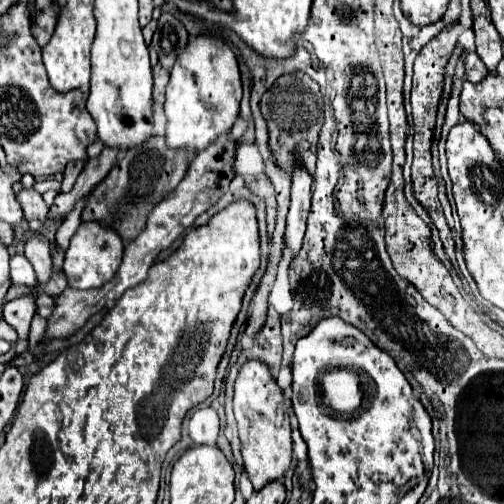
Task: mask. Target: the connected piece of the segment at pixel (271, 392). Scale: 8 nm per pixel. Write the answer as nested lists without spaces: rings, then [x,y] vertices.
[[[248,361],[240,369],[234,385],[234,415],[242,441],[244,469],[254,485],[254,491],[262,489],[270,481],[278,481],[290,467],[292,437],[290,421],[286,413],[286,401],[270,375],[270,369],[260,361]]]

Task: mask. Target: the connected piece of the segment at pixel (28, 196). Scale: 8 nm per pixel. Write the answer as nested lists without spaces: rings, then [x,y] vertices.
[[[22,189],[18,193],[18,201],[22,205],[22,211],[24,211],[24,219],[26,221],[32,221],[32,219],[40,219],[44,221],[46,215],[48,215],[48,205],[44,203],[42,195],[36,193],[34,189]]]

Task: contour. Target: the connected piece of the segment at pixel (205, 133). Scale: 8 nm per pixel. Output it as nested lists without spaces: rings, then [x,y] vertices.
[[[196,35],[178,55],[170,81],[166,85],[164,113],[168,117],[166,143],[172,149],[188,147],[200,151],[208,147],[220,133],[228,133],[238,117],[242,97],[238,61],[232,49],[216,37]]]

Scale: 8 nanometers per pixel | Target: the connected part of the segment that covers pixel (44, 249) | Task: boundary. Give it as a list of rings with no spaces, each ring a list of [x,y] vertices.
[[[36,233],[24,246],[24,255],[34,267],[38,286],[45,285],[51,275],[52,257],[50,253],[50,241]]]

